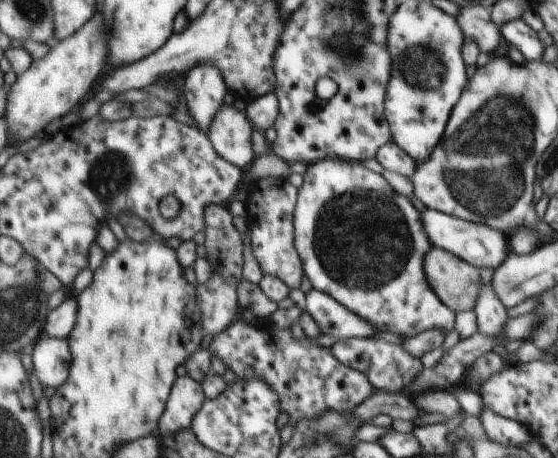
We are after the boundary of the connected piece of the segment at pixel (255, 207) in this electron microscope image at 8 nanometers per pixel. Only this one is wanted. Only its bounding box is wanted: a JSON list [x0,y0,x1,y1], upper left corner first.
[244,178,303,289]

